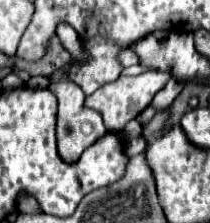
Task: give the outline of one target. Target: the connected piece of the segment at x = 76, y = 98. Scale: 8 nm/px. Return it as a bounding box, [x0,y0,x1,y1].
[49,81,107,163]

